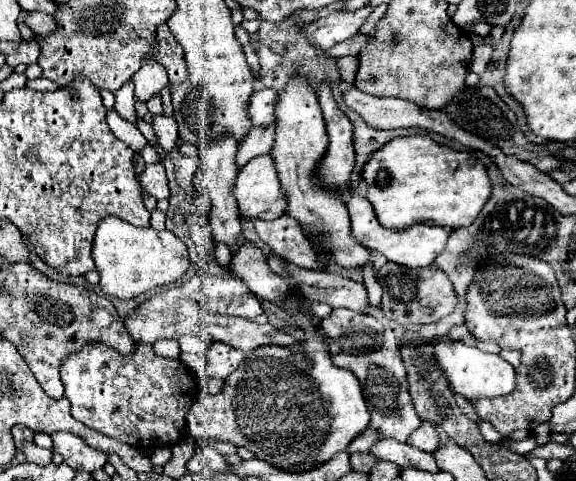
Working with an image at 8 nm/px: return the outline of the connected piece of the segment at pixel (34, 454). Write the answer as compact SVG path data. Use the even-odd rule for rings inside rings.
M25 443L25 449L23 449L23 455L27 461L33 461L37 465L49 465L53 461L53 453L49 449L43 449L43 447L37 447L35 443Z

